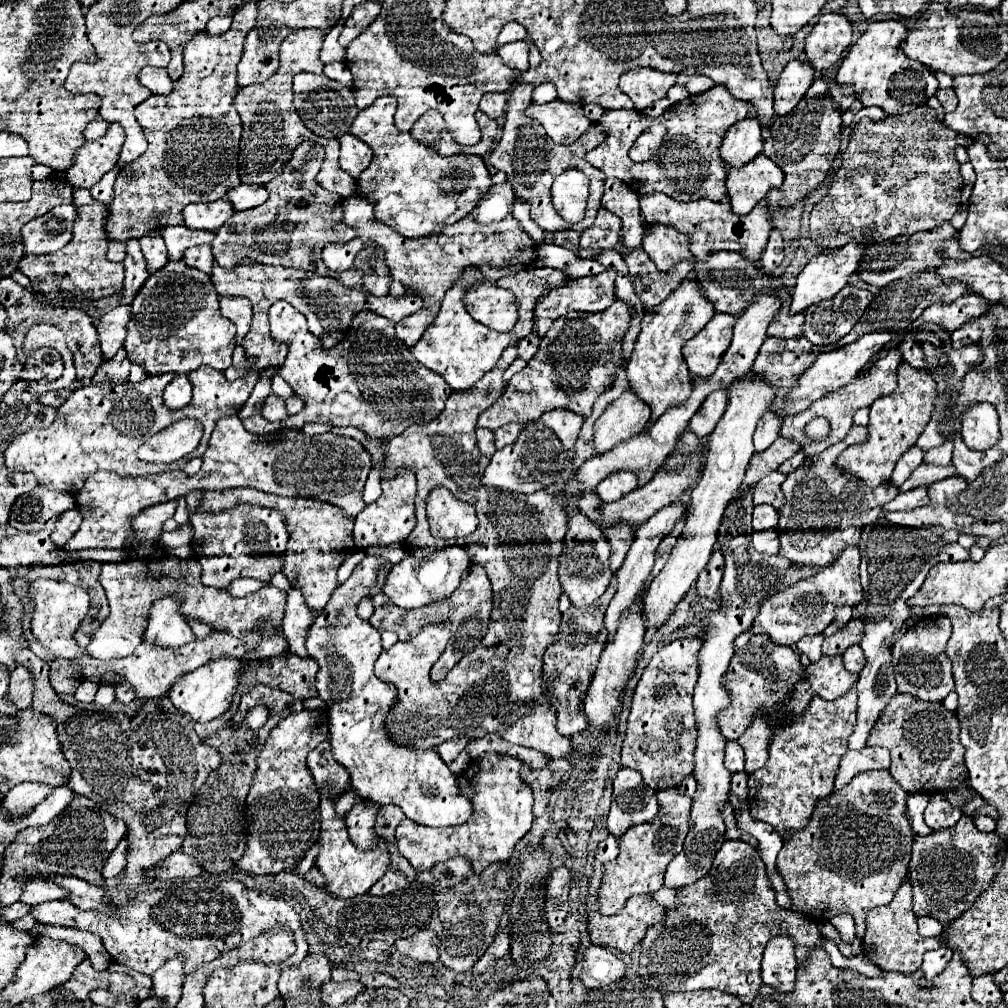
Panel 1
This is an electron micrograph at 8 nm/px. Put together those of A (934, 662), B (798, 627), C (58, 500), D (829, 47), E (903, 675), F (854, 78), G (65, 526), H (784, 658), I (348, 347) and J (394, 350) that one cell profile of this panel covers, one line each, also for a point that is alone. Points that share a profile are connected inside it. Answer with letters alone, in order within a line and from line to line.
A E
B
C
D
F
G
H
I J

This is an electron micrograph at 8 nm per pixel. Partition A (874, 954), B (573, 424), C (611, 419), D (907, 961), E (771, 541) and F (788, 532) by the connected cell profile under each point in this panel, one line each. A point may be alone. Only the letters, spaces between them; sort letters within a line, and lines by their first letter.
A D
B
C
E
F

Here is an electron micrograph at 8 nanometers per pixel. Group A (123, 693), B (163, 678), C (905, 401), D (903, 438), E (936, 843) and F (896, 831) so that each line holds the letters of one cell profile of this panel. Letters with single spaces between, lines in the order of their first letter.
A
B
C D
E
F

